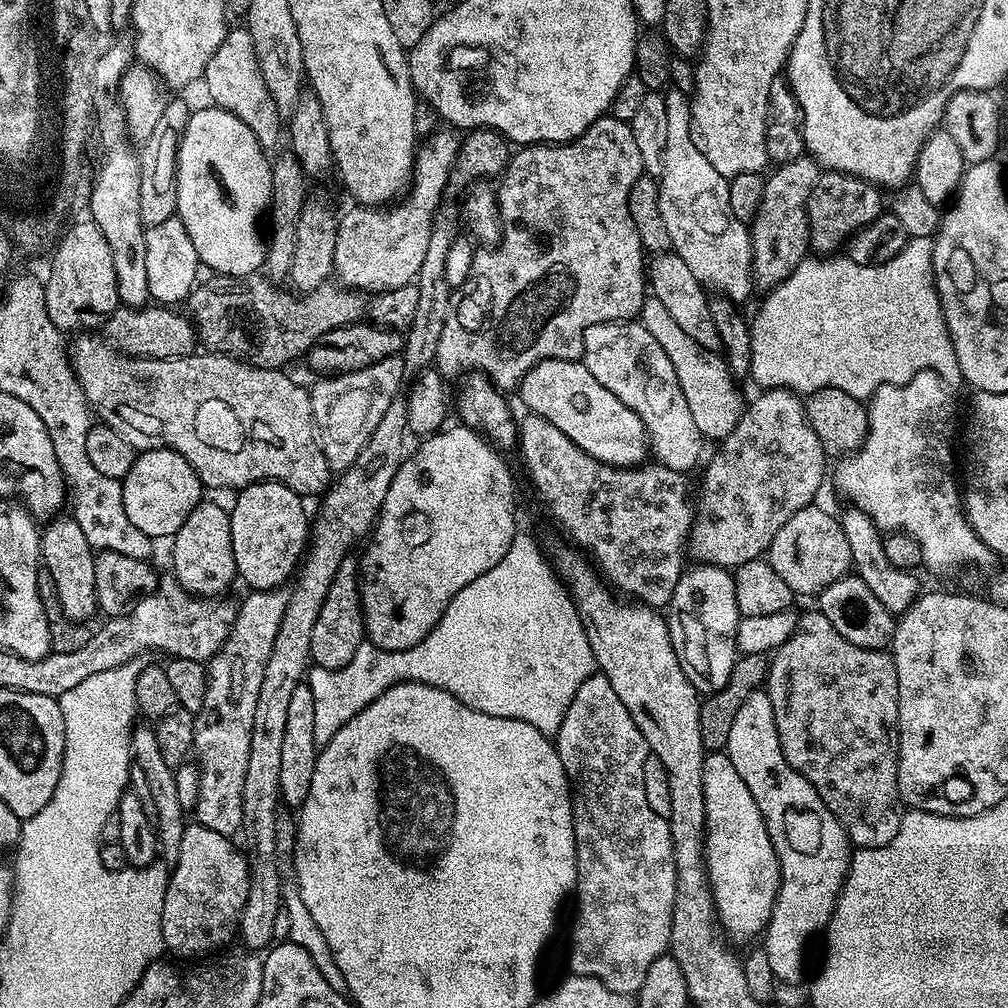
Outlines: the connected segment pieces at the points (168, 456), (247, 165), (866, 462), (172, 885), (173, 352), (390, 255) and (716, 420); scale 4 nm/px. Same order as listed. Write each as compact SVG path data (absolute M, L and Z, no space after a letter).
M150 448L141 451L136 457L134 466L122 481L122 502L130 522L142 530L142 534L153 538L165 536L171 538L176 531L190 518L190 510L202 502L202 485L198 474L173 448Z
M215 106L200 108L191 113L184 136L180 139L178 154L178 206L176 215L182 226L186 226L186 234L190 234L190 242L194 242L194 250L201 264L212 268L213 273L221 276L250 276L259 273L264 267L266 240L260 236L260 216L267 213L270 194L270 178L272 165L266 155L266 149L254 138L250 126L242 122L234 114Z
M919 372L905 384L883 384L867 401L868 433L862 446L855 452L841 456L835 461L836 488L848 499L847 503L869 516L880 527L881 533L905 532L913 536L918 542L918 546L922 546L923 567L929 568L932 572L952 572L955 568L966 567L967 564L977 564L978 567L984 568L991 560L994 560L994 553L980 541L978 534L974 534L970 522L964 516L962 488L958 483L958 468L956 472L956 464L952 461L952 439L956 436L956 400L952 397L952 392L953 389L945 384L943 378L936 372Z
M195 822L185 823L182 846L178 846L178 858L171 865L166 898L162 902L162 938L165 949L169 953L173 952L173 957L204 958L209 954L219 953L223 949L220 947L231 936L233 939L234 925L246 906L249 879L245 853L239 847L232 848L232 843L229 837L218 836L206 826Z
M121 306L104 321L102 332L105 332L103 335L109 341L114 342L117 353L137 356L143 360L173 360L179 356L193 355L198 348L196 329L192 327L191 319L183 311L172 306Z
M437 130L427 137L428 140L416 150L416 167L412 170L411 185L403 197L401 208L397 206L352 206L348 213L339 217L340 225L334 246L334 276L343 287L355 288L358 292L375 294L386 290L398 290L398 286L413 283L419 274L426 246L430 242L432 220L436 217L442 203L444 188L449 187L452 167L456 165L456 155L460 153L461 137L455 131Z
M655 298L645 299L638 320L646 330L650 330L650 334L654 334L658 346L666 350L666 358L670 358L670 363L674 365L674 374L678 374L678 386L682 386L682 395L690 406L690 414L705 441L724 440L732 433L734 426L738 426L740 414L746 404L745 401L740 401L740 392L736 389L737 381L723 355L719 351L698 346L698 342L687 336L678 326L678 322L674 322L674 317L666 311L666 306L662 306L662 302Z

